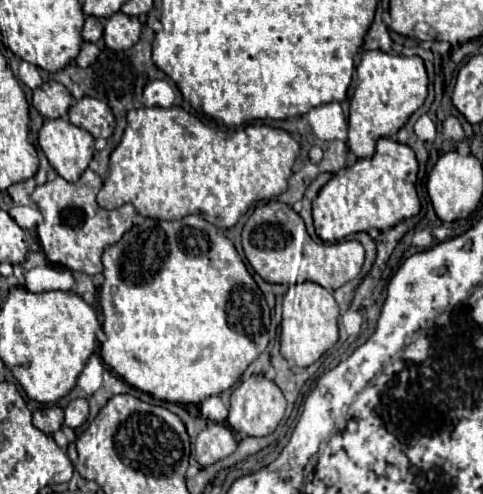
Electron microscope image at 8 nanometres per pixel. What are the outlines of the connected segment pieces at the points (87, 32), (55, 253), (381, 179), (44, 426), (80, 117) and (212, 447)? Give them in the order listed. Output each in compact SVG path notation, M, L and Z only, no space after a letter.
M87 17L85 25L83 25L83 39L97 43L103 35L103 21L97 17Z
M87 169L75 183L57 177L55 181L47 181L45 185L35 187L35 191L31 193L31 201L39 207L43 215L43 223L37 227L37 235L51 263L71 271L97 275L103 271L103 249L117 243L123 237L123 233L127 233L133 227L133 217L137 215L137 211L131 203L125 203L113 211L101 209L97 205L95 195L101 189L101 185L101 177L95 171Z
M379 139L371 159L359 159L353 167L335 173L317 193L313 201L313 221L319 239L333 243L359 231L383 231L417 215L421 205L415 181L417 159L411 147L393 139Z
M57 405L39 407L33 413L33 425L43 433L49 433L49 435L55 433L63 425L63 409Z
M83 97L77 103L73 103L69 109L69 121L89 131L95 139L107 139L115 129L115 119L109 105L93 97Z
M207 423L195 441L195 459L199 465L213 465L229 457L237 441L225 423Z

